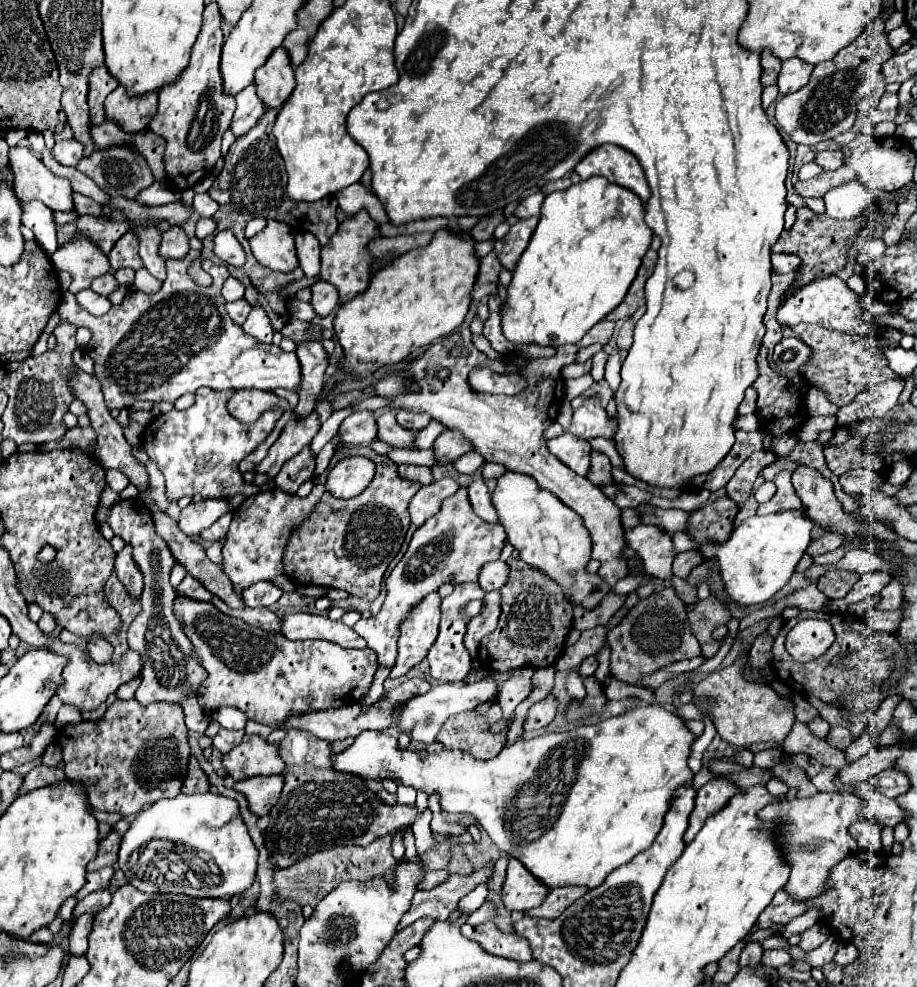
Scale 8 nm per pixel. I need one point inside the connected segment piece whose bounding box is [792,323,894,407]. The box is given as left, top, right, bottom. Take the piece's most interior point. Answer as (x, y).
(842, 365)

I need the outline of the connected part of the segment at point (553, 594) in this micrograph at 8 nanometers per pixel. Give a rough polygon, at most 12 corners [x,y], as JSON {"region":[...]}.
{"region":[[510,557],[488,671],[548,667],[564,651],[572,605]]}

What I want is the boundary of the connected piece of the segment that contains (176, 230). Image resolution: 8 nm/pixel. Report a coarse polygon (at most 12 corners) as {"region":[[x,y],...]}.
{"region":[[182,227],[162,233],[160,255],[182,259],[190,251]]}

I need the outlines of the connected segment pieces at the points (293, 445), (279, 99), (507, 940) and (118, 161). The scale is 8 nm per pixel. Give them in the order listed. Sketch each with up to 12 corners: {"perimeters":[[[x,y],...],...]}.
{"perimeters":[[[316,413],[290,419],[254,473],[274,479],[320,429]],[[276,49],[256,69],[256,95],[280,109],[294,89],[288,53]],[[494,923],[462,925],[462,935],[498,957],[532,961],[528,939]],[[132,149],[94,151],[76,169],[110,197],[136,199],[154,183]]]}

